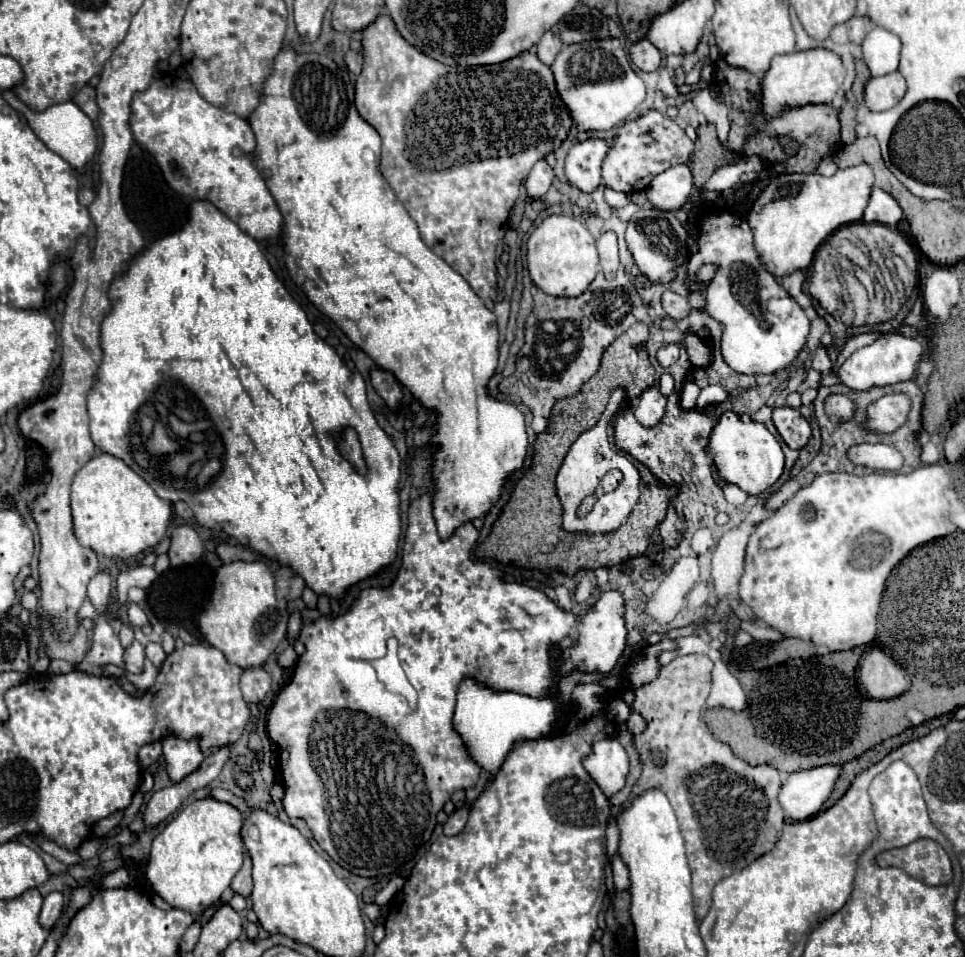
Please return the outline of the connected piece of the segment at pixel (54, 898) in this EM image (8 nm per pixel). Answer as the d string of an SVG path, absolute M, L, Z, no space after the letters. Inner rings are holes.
M51 892L49 896L45 896L39 922L41 922L45 928L53 928L53 926L57 924L57 920L61 918L61 914L63 914L63 906L65 906L63 894L61 894L61 892Z

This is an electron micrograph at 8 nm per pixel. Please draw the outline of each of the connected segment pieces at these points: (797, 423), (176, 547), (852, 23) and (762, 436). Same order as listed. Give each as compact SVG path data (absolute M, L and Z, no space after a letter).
M789 406L775 408L773 410L773 422L775 422L777 432L787 442L789 448L799 450L811 438L811 426L809 426L809 422L795 408L789 408Z
M181 524L171 534L171 548L167 554L169 554L171 568L183 566L183 564L195 564L201 560L203 542L191 526Z
M853 16L851 20L847 20L847 28L851 42L861 44L863 38L873 30L873 22L867 16Z
M733 410L723 412L709 434L705 450L711 456L719 476L729 484L739 486L747 494L761 494L763 490L771 488L783 474L785 458L777 438L765 428L765 424L751 420L747 414Z

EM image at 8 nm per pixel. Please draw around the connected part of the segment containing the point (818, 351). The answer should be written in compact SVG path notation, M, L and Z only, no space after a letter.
M819 344L819 346L815 348L813 368L815 368L817 372L821 372L821 374L827 374L827 372L833 370L833 364L831 364L831 360L829 360L829 356L827 356L827 348L825 348L823 344Z

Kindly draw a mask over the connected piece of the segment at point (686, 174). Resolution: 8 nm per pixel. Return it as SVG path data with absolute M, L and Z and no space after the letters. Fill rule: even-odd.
M687 164L671 166L647 188L649 202L659 210L679 210L693 190L693 176Z

